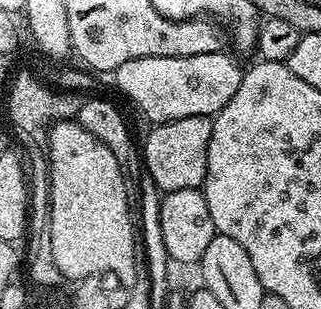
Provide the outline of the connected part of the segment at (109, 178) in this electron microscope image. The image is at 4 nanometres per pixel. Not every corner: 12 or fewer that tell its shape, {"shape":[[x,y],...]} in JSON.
{"shape":[[75,120],[48,127],[62,270],[133,280],[127,179]]}

